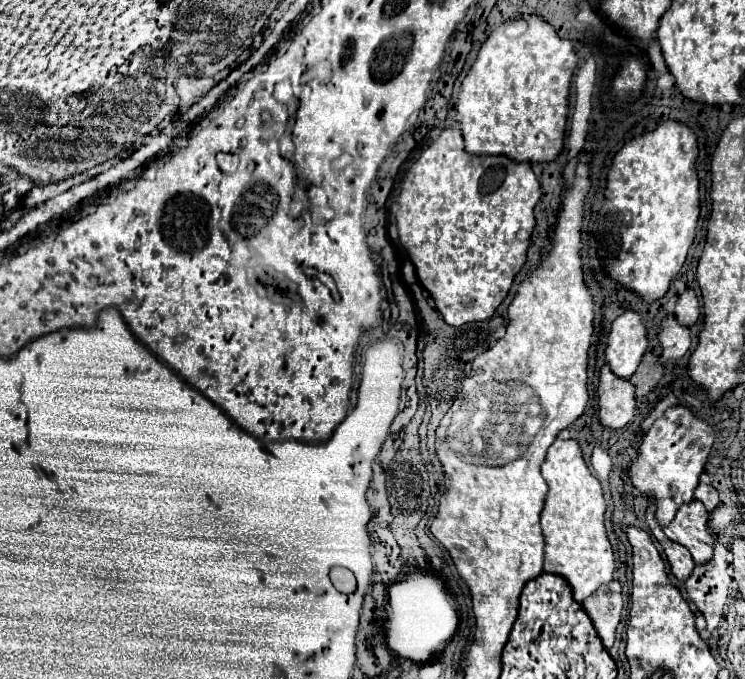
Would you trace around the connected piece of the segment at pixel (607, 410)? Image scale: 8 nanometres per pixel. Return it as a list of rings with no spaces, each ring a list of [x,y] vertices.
[[[608,365],[600,371],[598,381],[598,421],[606,429],[622,429],[634,415],[636,397],[634,387],[628,381],[616,379],[608,371]]]

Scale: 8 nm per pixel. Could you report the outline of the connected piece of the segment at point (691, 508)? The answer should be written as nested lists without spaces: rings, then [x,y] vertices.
[[[692,501],[680,507],[672,523],[664,529],[664,535],[686,547],[696,565],[704,565],[712,559],[714,537],[708,531],[708,511],[704,511],[702,503]]]

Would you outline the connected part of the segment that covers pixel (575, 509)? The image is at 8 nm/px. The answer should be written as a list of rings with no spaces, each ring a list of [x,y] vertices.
[[[556,439],[540,467],[548,485],[540,525],[544,533],[544,573],[562,575],[572,587],[574,601],[582,603],[600,585],[612,581],[616,561],[604,529],[604,495],[598,479],[588,471],[582,451],[574,439]]]

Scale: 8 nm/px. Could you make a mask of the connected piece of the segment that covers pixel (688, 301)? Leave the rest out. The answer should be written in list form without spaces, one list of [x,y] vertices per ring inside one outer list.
[[[686,289],[680,297],[678,297],[678,303],[676,303],[676,311],[674,311],[676,319],[686,325],[686,327],[692,327],[698,317],[700,317],[700,307],[698,307],[698,297],[692,289]]]

